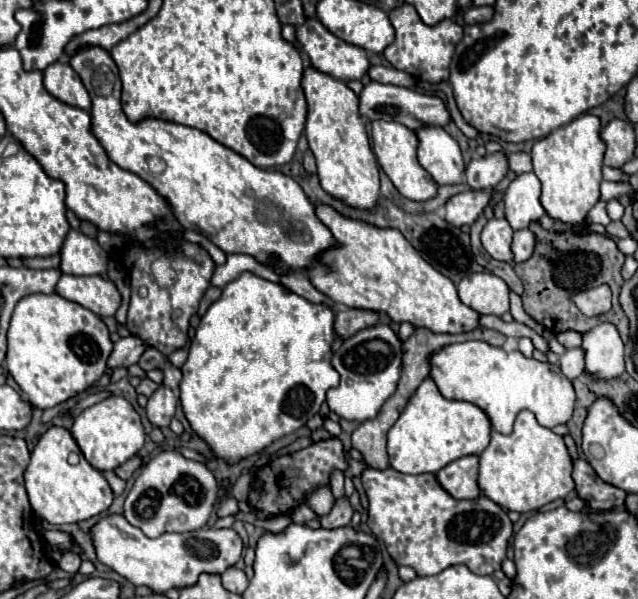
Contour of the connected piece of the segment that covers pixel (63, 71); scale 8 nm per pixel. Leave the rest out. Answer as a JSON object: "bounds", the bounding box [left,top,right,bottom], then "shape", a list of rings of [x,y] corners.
{"bounds":[44,60,90,110],"shape":[[[58,60],[44,70],[44,88],[70,106],[90,110],[90,96],[80,80],[80,76],[70,68],[66,60]]]}

